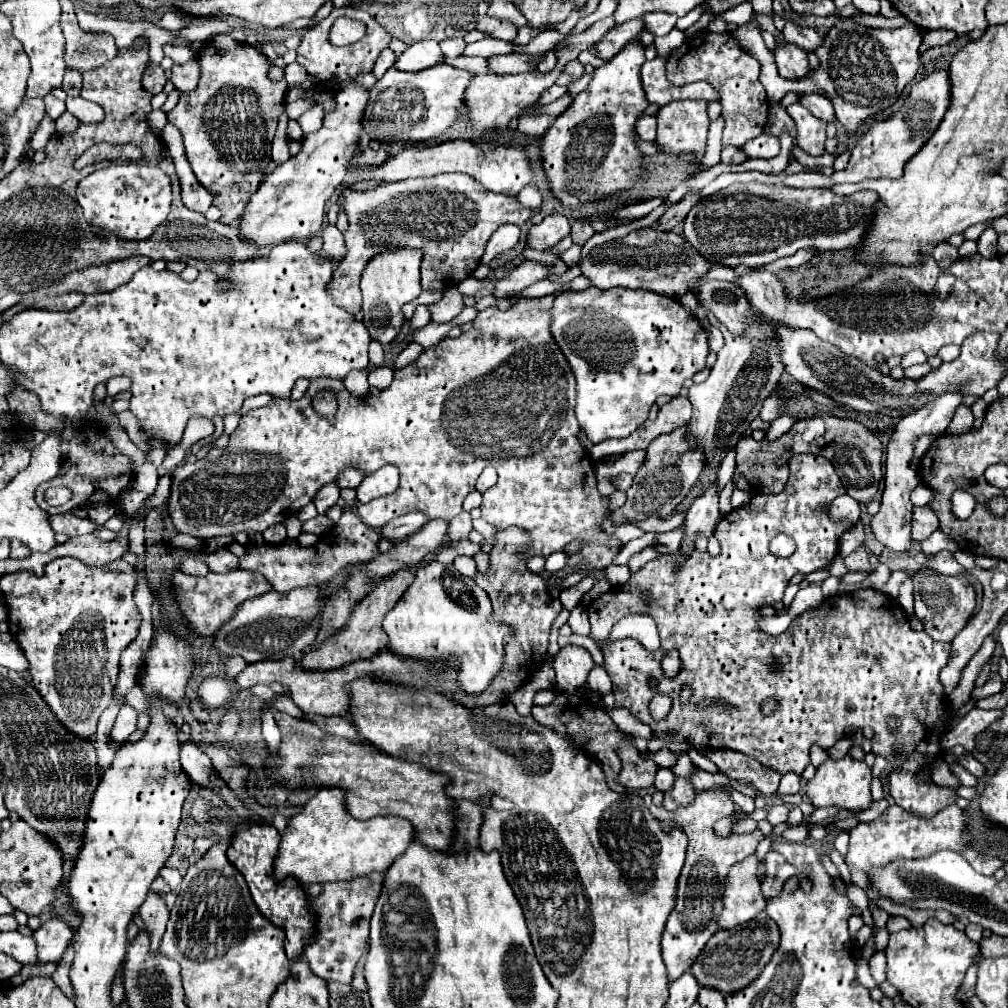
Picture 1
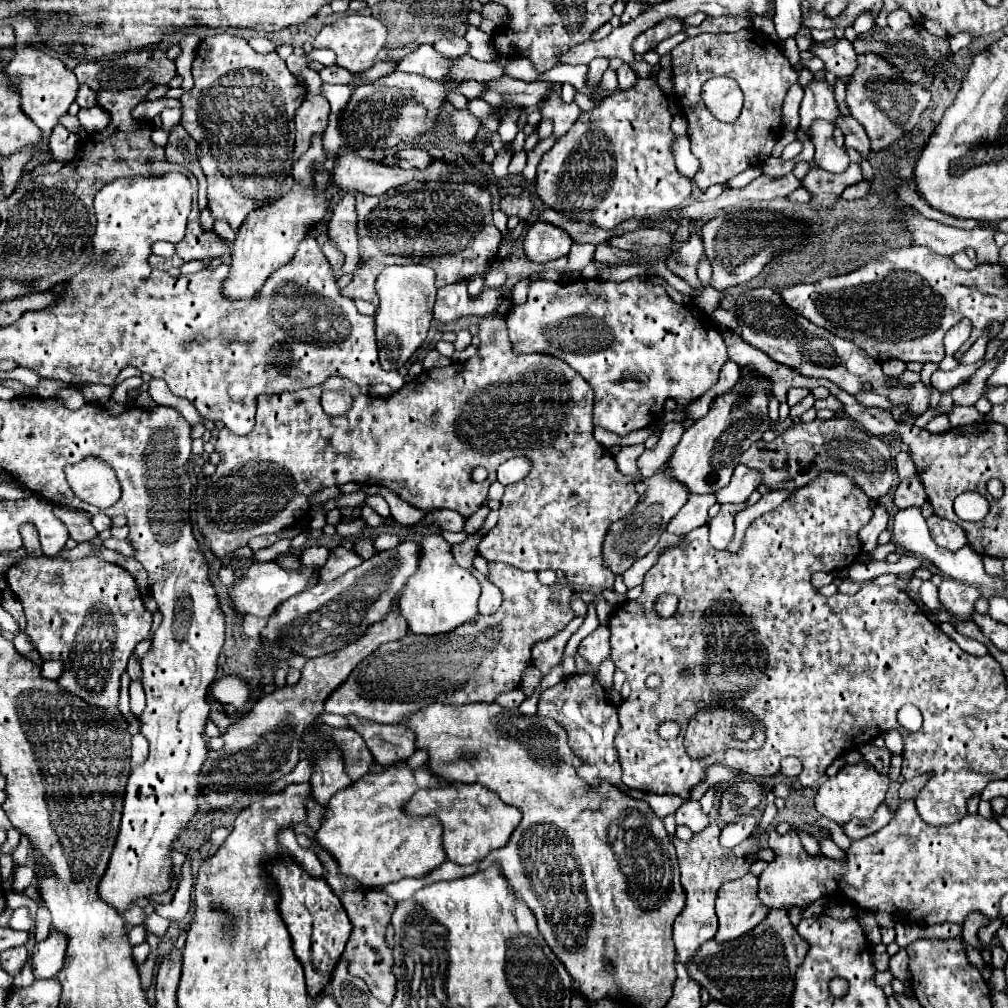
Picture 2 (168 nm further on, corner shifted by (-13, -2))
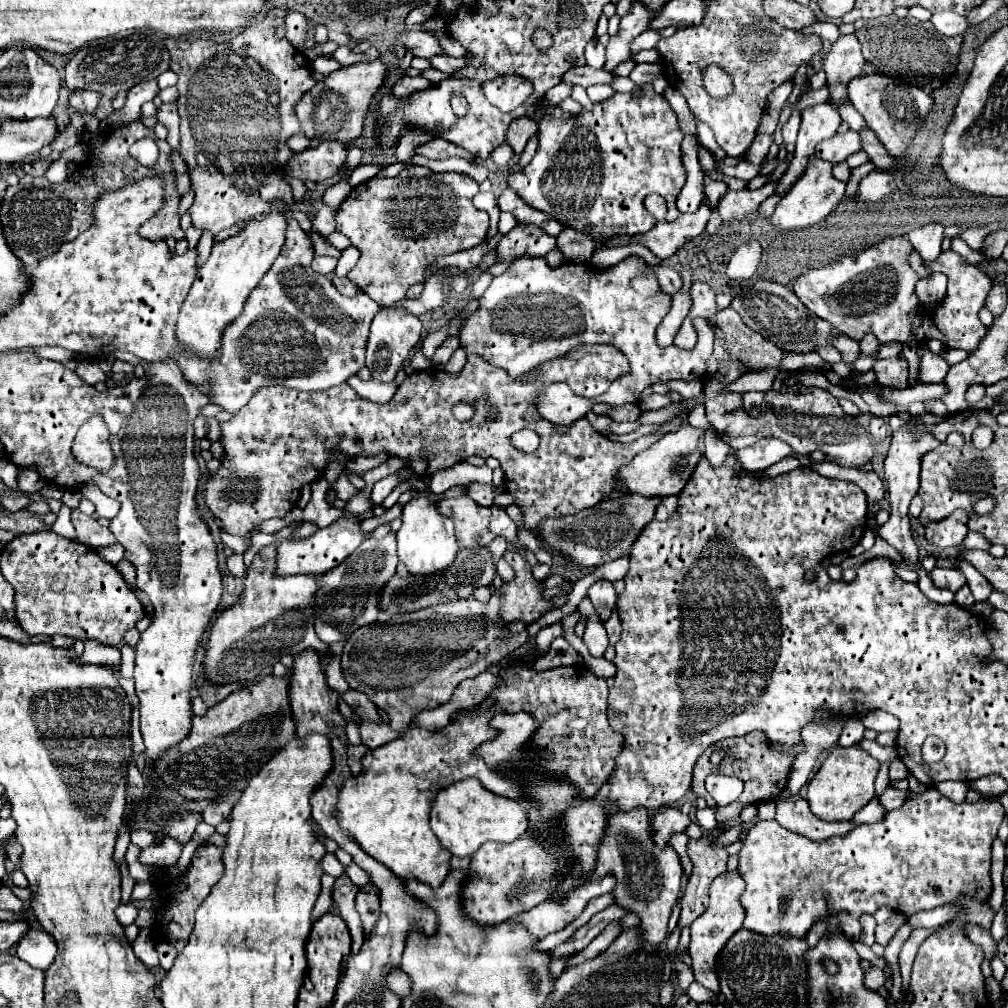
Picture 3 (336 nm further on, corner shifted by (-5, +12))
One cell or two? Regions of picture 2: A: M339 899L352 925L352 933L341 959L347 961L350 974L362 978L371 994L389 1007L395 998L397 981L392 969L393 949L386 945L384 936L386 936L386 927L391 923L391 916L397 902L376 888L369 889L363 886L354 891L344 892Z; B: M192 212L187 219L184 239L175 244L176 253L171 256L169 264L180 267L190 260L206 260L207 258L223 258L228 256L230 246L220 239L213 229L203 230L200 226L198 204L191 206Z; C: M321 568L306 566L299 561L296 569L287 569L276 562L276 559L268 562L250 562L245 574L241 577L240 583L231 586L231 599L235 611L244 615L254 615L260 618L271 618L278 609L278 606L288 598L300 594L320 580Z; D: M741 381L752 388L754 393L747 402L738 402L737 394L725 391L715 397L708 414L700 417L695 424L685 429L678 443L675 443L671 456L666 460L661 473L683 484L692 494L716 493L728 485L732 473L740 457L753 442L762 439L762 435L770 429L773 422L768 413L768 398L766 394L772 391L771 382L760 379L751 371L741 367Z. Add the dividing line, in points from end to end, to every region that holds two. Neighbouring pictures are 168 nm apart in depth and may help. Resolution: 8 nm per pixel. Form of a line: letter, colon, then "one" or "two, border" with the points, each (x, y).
A: one
B: one
C: one
D: one

